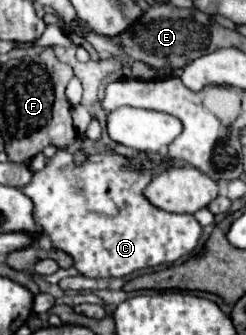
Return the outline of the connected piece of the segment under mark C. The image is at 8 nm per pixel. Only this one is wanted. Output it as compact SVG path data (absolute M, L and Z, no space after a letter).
M60 149L56 153L56 157L48 159L48 165L42 169L42 171L36 171L34 173L34 179L30 181L30 185L26 185L22 191L34 201L34 219L38 221L38 225L42 225L44 229L44 237L39 242L39 246L44 249L62 249L66 251L72 259L74 259L74 267L78 269L80 275L84 277L126 277L134 271L142 271L142 269L154 269L158 265L170 265L174 261L178 261L180 257L192 253L202 237L202 225L196 221L194 215L178 215L178 213L168 213L168 211L162 211L158 209L156 205L152 205L146 197L144 197L144 189L146 185L152 181L150 173L130 173L128 169L124 169L124 157L118 155L118 153L112 153L112 151L100 151L100 153L92 153L88 155L88 163L82 165L82 167L76 167L74 161L72 161L72 153L68 153L66 149Z

